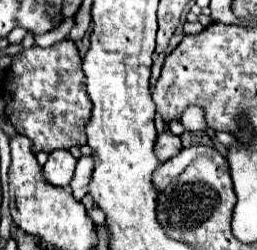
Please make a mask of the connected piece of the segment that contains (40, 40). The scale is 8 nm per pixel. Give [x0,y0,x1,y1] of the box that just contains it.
[35,17,74,47]

